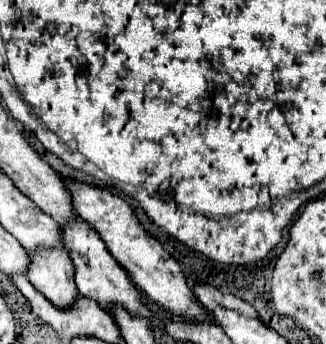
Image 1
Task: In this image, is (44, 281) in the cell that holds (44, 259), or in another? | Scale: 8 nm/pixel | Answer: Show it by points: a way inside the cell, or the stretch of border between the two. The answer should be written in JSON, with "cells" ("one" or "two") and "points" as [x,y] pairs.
{"cells":"one","points":[[44,270]]}

